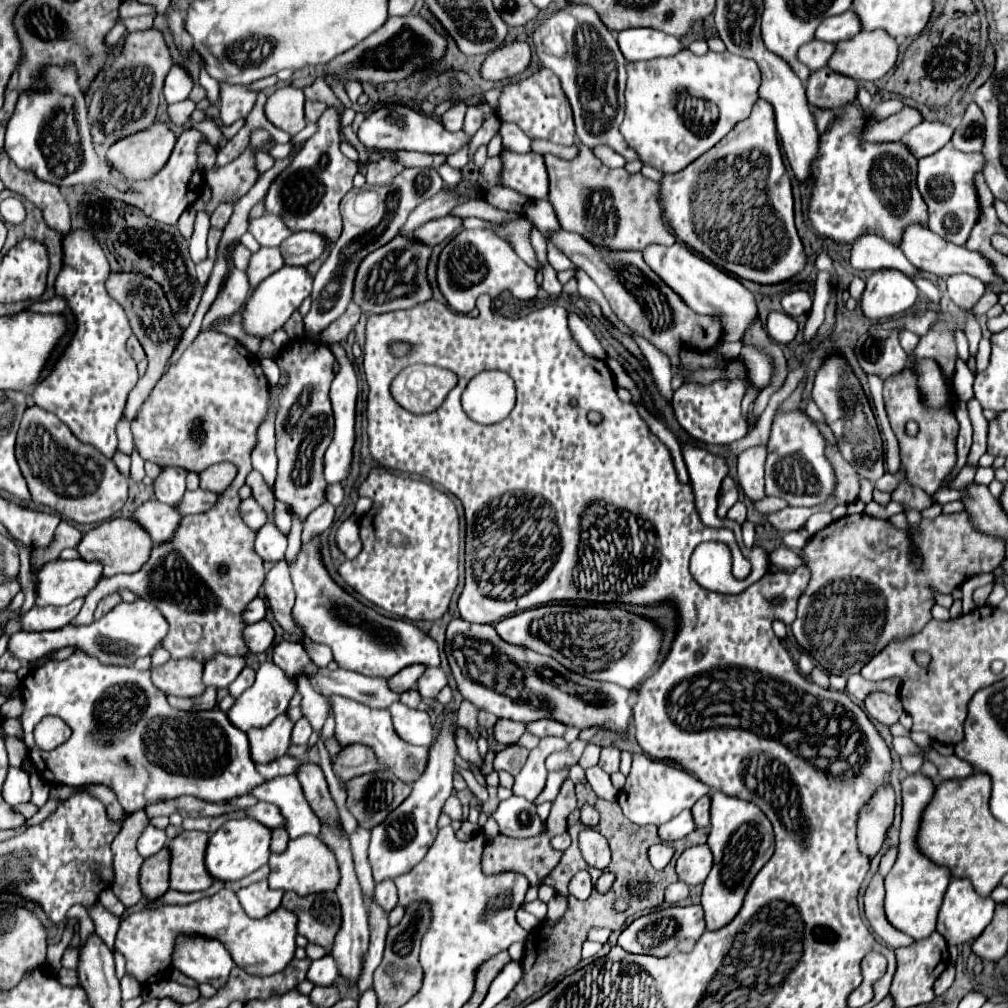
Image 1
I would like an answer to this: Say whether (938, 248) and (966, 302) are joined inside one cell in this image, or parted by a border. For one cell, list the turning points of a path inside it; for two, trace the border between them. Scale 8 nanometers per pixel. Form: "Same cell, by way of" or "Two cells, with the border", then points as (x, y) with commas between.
Two cells, with the border (944, 280), (947, 276), (957, 274), (968, 274), (972, 275), (972, 277), (978, 278), (982, 283), (984, 283), (984, 285), (988, 289)

